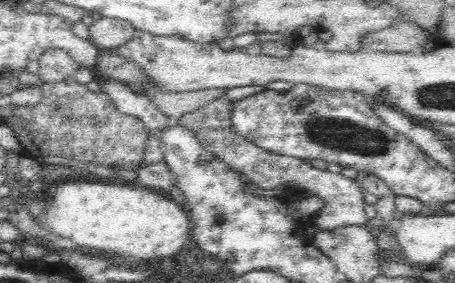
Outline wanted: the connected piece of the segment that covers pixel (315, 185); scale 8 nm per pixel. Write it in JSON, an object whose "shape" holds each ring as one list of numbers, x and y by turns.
{"shape":[[223,97,213,100,200,110,183,116,179,123,196,135,205,150,225,163,225,166,229,166,233,172,237,172,243,180,256,187,265,190,285,190,287,188,288,190,303,192,303,194,309,192,311,197,319,198,323,202,323,207,313,215,313,225,317,232,335,231,335,229,353,225,364,226,368,219,364,213,363,188,360,178,345,178,340,173,317,169,311,166,310,162,277,155,257,147,253,142,237,135,232,128,233,104,234,98,227,100]]}

